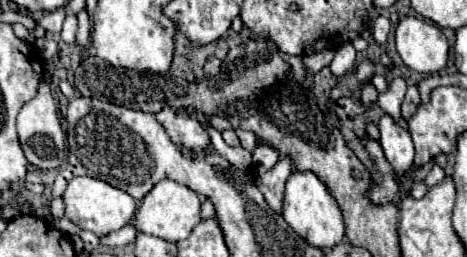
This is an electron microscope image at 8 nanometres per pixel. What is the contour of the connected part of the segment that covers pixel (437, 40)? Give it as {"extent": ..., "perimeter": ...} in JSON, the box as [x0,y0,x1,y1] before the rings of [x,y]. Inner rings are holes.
{"extent":[395,17,449,73],"perimeter":[[[405,17],[395,31],[397,53],[403,63],[419,73],[437,73],[447,65],[449,43],[443,31],[425,19]]]}

